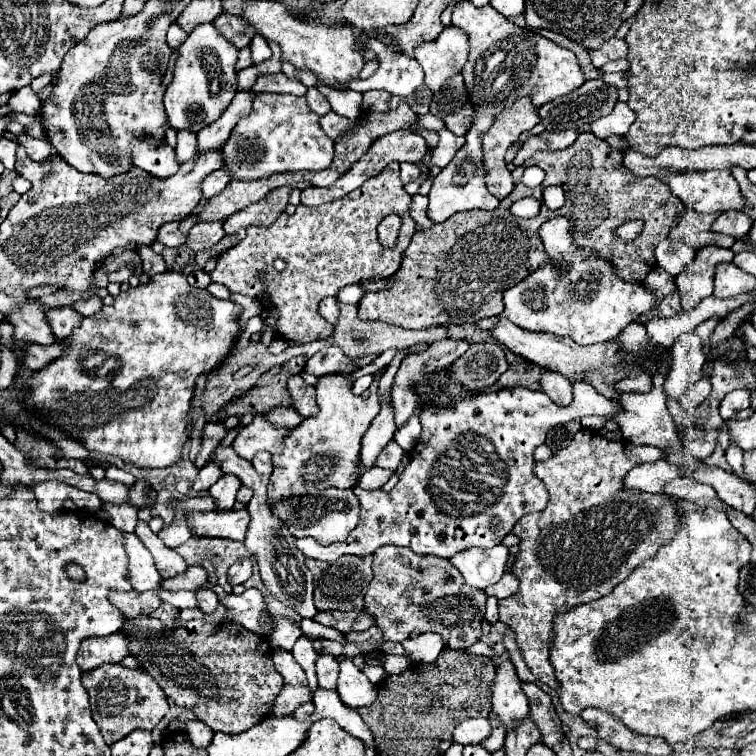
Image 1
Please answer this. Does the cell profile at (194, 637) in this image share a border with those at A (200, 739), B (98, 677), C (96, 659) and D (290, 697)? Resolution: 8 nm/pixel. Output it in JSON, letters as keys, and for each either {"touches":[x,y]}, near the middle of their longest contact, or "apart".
{"A":{"touches":[206,725]},"B":{"touches":[156,682]},"C":{"touches":[127,641]},"D":{"touches":[282,678]}}

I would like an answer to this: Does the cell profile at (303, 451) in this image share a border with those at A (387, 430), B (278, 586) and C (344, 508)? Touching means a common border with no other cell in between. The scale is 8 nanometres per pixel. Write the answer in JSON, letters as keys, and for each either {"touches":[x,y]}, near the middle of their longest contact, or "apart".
{"A":{"touches":[361,440]},"B":{"touches":[267,492]},"C":{"touches":[312,492]}}

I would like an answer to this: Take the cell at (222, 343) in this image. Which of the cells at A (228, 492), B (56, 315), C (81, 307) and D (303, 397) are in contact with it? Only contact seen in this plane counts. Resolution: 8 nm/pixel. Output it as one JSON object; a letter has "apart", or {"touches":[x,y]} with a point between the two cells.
{"A":"apart","B":{"touches":[74,329]},"C":{"touches":[94,313]},"D":"apart"}

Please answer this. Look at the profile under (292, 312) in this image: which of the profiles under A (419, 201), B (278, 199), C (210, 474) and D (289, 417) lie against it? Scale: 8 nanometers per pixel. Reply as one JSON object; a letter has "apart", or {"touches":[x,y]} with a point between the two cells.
{"A":{"touches":[410,215]},"B":{"touches":[267,226]},"C":"apart","D":"apart"}

